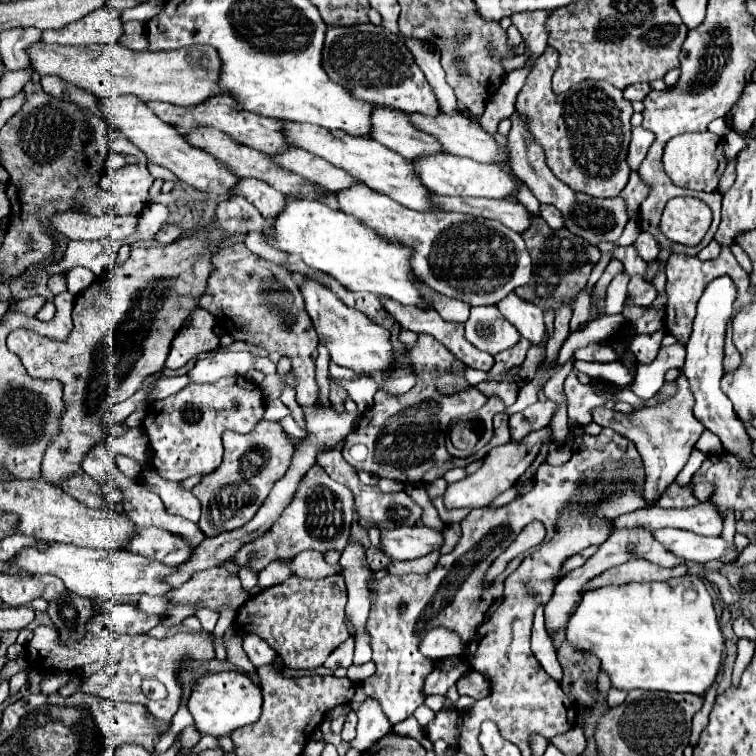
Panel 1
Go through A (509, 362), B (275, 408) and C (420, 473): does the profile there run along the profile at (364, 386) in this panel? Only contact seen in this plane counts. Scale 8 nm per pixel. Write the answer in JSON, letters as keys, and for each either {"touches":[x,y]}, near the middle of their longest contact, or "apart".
{"A":"apart","B":"apart","C":{"touches":[373,403]}}

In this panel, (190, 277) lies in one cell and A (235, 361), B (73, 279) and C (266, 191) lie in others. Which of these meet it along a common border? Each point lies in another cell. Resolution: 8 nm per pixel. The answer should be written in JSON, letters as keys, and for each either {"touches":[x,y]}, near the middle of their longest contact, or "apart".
{"A":"apart","B":{"touches":[87,288]},"C":{"touches":[255,207]}}

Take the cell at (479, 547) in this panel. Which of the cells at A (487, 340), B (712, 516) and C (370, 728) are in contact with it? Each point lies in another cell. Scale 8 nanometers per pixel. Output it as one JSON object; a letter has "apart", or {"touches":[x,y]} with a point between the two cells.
{"A":"apart","B":{"touches":[628,512]},"C":{"touches":[380,708]}}

